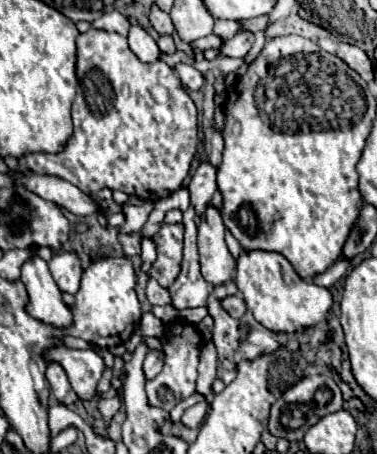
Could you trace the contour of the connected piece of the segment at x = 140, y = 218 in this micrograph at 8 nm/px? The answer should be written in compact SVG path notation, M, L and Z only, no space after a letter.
M147 203L143 205L123 205L123 215L125 215L125 223L121 225L121 231L125 235L131 235L131 233L137 233L137 227L141 227L147 219Z

